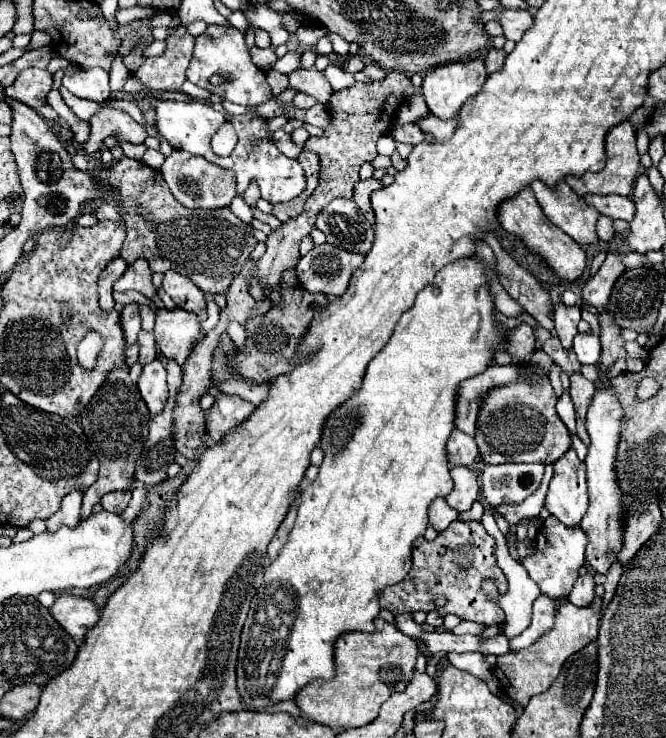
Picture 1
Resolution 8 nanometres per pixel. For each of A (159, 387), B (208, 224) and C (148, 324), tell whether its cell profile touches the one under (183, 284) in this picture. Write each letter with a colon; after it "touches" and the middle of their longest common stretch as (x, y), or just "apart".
A: apart
B: touches (187, 278)
C: apart

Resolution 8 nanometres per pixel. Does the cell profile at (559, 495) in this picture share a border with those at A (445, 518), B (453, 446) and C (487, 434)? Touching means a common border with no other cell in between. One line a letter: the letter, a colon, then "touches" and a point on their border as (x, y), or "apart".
A: apart
B: apart
C: touches (562, 456)

